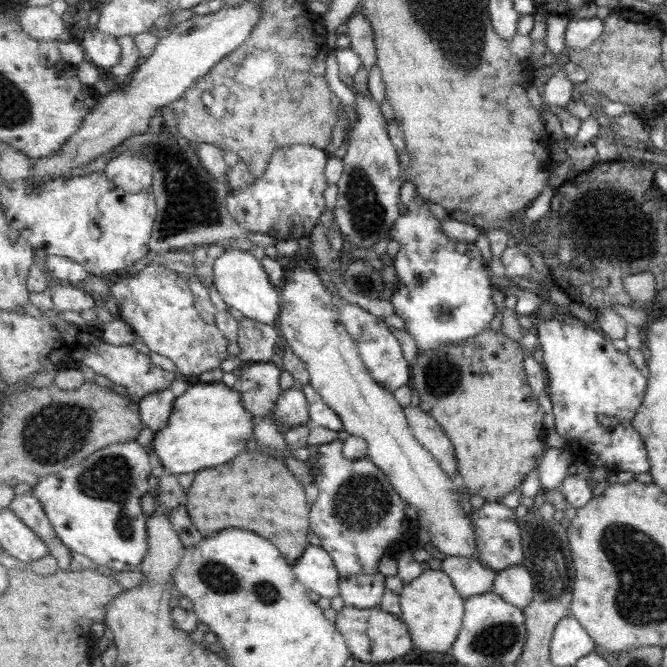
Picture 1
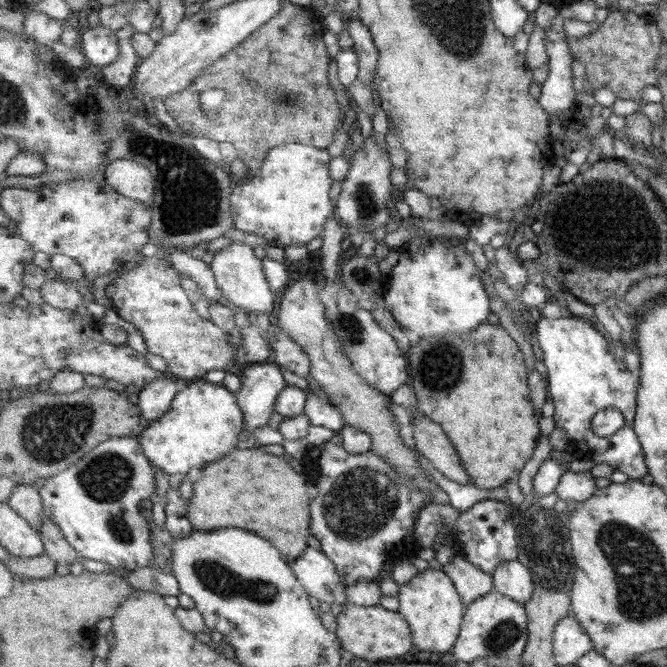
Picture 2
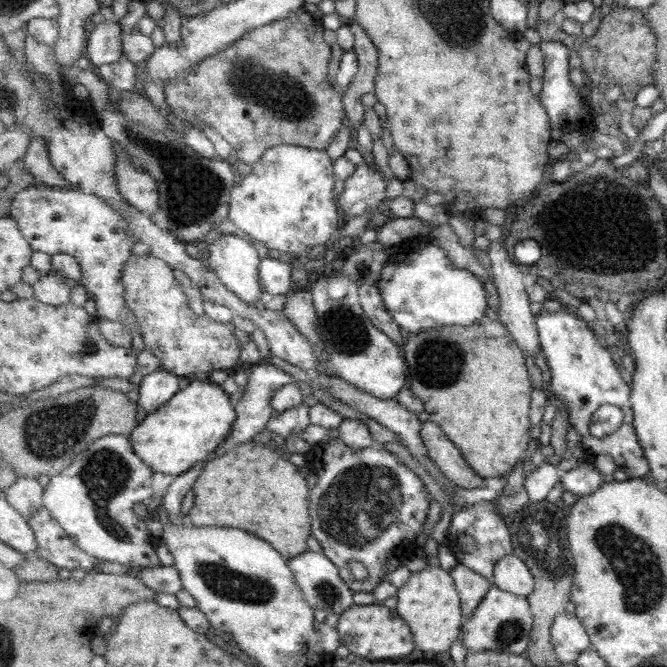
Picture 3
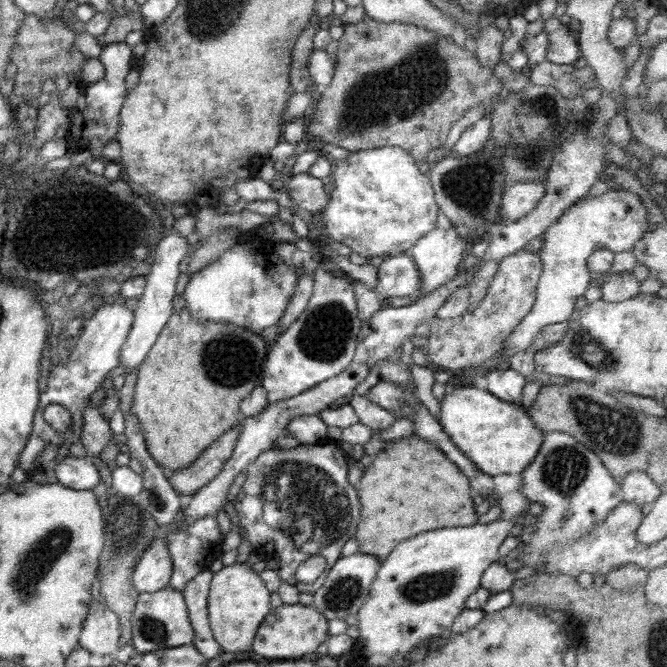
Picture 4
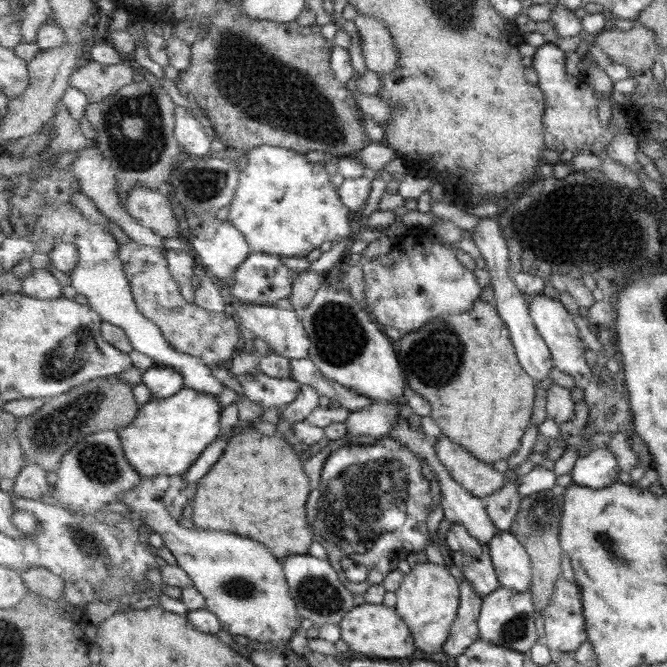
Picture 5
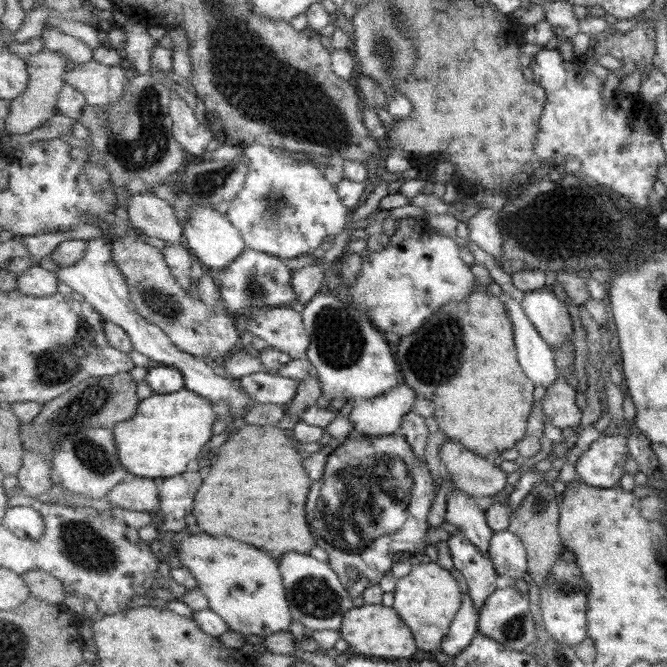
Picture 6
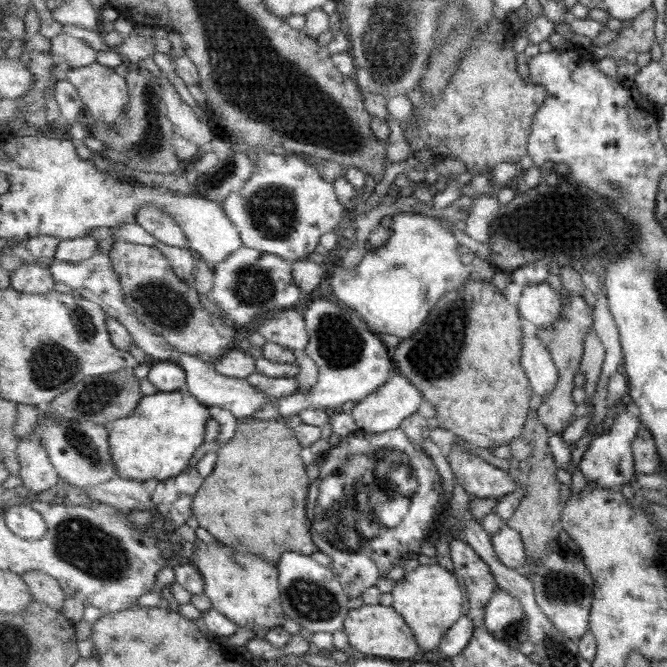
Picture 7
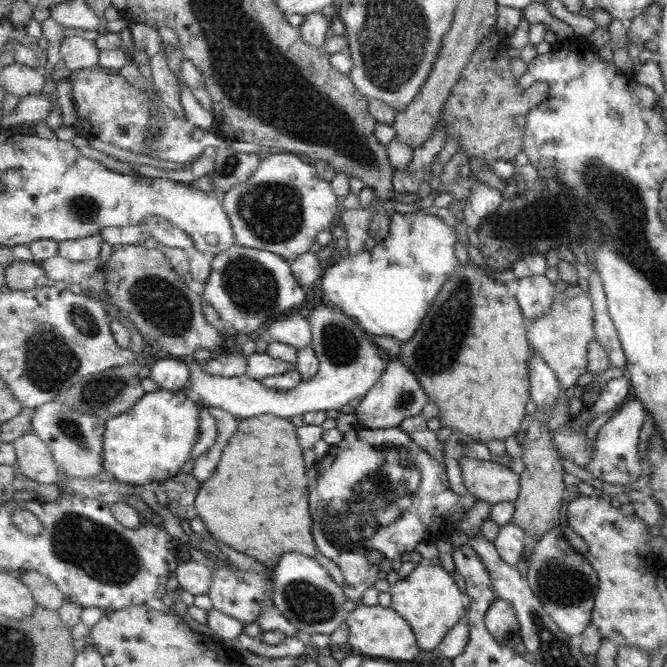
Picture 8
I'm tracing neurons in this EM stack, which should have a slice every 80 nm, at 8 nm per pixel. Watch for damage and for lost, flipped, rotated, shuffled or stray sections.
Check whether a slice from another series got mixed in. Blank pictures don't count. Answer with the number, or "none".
none

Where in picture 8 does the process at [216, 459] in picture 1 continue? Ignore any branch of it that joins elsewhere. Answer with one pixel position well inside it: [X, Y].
[152, 443]

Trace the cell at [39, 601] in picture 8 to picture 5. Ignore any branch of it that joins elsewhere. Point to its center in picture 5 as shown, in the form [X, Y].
[39, 580]

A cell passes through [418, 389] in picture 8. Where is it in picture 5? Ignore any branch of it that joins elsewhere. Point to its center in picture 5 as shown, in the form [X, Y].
[378, 421]

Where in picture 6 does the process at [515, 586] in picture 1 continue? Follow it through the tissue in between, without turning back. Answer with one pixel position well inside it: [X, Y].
[508, 553]

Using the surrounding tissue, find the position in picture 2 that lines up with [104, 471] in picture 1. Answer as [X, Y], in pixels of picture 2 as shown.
[104, 471]

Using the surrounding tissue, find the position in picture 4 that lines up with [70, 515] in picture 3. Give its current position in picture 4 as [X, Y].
[596, 515]

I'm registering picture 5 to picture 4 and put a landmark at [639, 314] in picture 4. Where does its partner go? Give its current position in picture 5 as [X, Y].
[27, 314]

